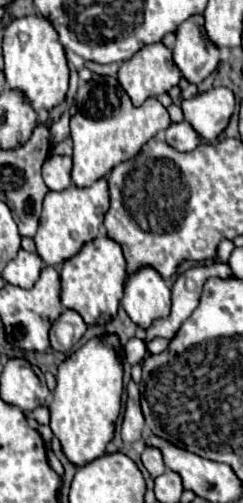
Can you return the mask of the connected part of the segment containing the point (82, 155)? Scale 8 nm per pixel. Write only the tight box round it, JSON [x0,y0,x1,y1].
[71,77,169,187]

